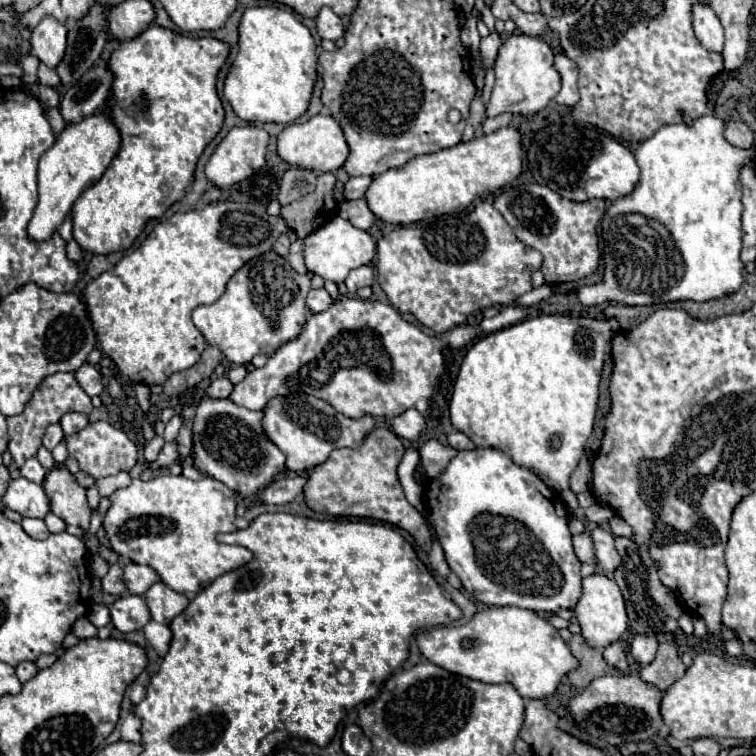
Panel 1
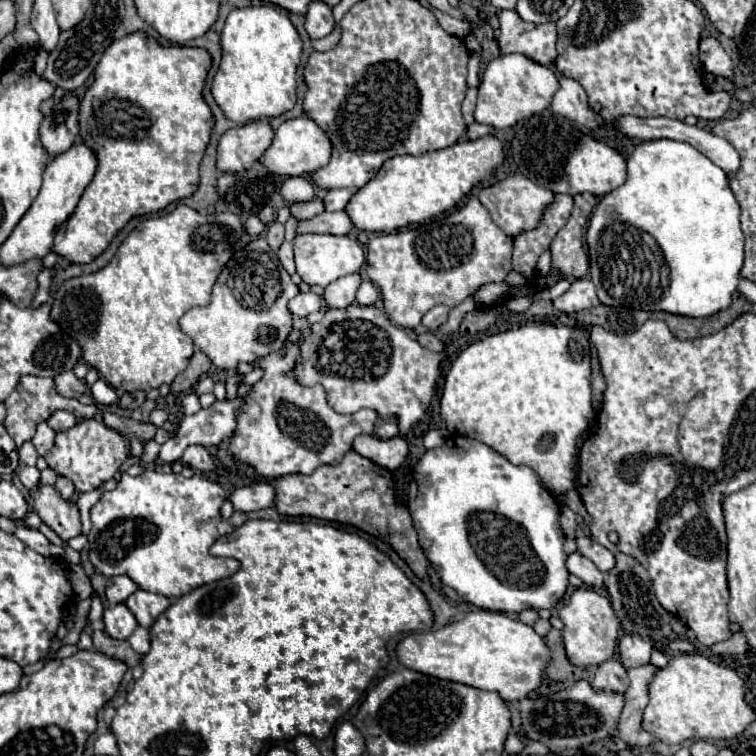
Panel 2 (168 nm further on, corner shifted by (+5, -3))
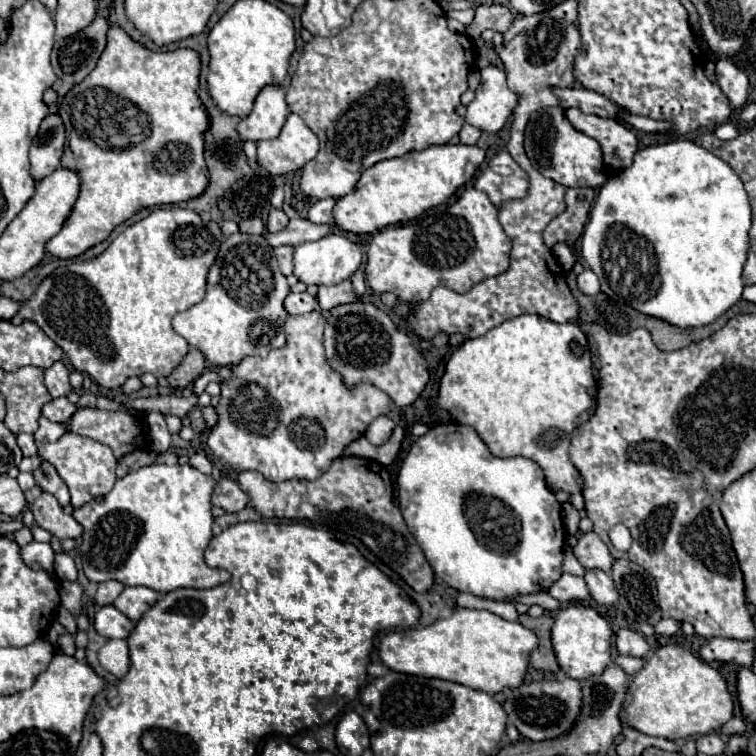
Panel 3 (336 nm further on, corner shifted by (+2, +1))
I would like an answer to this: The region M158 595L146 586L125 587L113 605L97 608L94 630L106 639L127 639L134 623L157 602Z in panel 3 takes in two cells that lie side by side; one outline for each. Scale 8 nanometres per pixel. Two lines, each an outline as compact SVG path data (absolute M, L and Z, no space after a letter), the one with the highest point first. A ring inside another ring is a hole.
M146 586L125 587L112 606L136 623L141 619L141 615L157 602L158 595L158 592Z
M112 605L98 607L94 617L94 630L106 639L127 639L134 628L134 622Z

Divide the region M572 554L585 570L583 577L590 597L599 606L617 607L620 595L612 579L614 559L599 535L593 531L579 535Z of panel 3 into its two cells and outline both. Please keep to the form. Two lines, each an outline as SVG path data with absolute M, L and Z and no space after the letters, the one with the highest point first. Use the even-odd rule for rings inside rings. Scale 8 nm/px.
M589 531L579 535L577 545L572 548L572 554L584 570L603 570L607 575L612 575L614 559L607 545L595 532Z
M585 570L584 580L590 592L590 597L599 606L618 606L620 595L617 592L612 575L607 575L603 570Z

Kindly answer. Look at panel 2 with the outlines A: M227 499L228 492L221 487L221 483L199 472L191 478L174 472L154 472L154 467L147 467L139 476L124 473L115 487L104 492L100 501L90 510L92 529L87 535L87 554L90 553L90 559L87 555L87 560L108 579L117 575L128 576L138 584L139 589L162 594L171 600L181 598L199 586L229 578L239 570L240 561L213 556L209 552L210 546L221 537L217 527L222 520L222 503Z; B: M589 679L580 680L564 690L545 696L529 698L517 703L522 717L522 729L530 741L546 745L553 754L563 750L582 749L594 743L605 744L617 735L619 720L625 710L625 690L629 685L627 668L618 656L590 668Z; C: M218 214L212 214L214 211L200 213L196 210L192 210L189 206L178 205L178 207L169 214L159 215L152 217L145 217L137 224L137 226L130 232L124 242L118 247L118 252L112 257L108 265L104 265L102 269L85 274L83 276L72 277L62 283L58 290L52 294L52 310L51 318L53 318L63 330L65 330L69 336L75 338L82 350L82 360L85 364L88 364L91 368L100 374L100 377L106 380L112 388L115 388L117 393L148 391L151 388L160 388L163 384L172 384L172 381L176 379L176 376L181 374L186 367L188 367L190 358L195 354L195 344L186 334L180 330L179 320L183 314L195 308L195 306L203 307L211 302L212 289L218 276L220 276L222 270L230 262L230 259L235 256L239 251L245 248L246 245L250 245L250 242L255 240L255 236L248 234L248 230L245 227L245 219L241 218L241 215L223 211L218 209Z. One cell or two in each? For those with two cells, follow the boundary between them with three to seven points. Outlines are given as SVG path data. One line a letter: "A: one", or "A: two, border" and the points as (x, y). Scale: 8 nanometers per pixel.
A: one
B: two, border (589, 679), (589, 682), (596, 688), (613, 689), (623, 693)
C: one

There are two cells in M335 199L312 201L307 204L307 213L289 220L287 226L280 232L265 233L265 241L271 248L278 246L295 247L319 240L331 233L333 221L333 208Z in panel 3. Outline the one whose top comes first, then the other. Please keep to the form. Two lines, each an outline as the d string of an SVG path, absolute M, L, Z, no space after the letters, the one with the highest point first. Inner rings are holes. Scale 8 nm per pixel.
M326 198L326 200L312 201L307 204L307 213L304 216L309 222L314 225L334 225L333 221L333 208L335 206L335 199Z
M304 215L289 220L287 226L280 232L265 233L265 241L271 248L278 246L295 247L319 240L331 233L330 225L314 225Z

